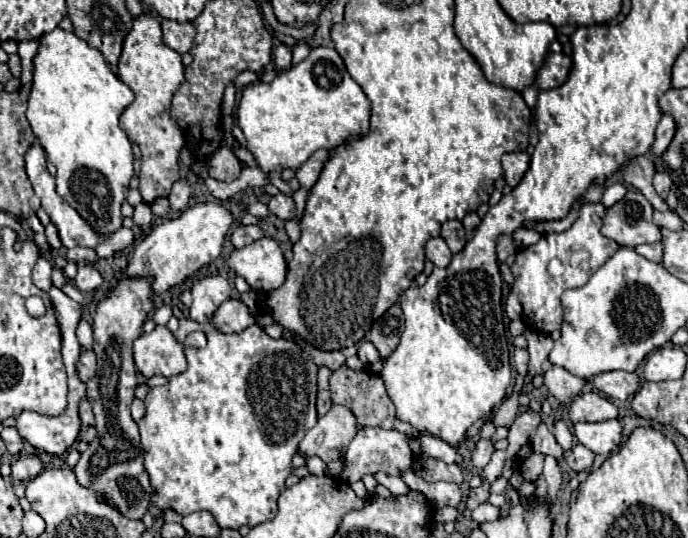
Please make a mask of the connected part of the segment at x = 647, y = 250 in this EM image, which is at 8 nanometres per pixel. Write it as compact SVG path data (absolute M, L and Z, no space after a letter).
M650 243L650 245L638 245L636 251L640 255L644 255L648 261L654 261L654 263L662 263L662 243Z

